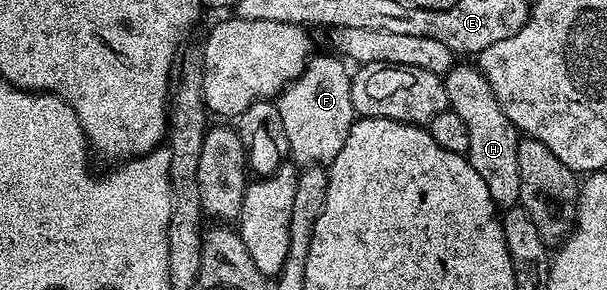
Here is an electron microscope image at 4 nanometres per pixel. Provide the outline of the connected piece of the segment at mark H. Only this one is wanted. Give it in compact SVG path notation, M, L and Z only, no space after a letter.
M455 64L443 78L443 87L447 93L449 108L461 116L465 128L469 128L469 152L465 155L468 164L477 168L477 176L485 180L489 196L500 211L519 205L521 175L517 173L517 148L521 137L515 125L501 112L489 80L479 71L478 65L460 66Z

